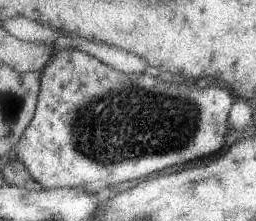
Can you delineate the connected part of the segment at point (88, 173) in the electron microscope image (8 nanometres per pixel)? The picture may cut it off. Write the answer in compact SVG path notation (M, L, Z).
M70 48L60 51L56 54L53 62L50 62L43 70L43 83L41 86L41 97L37 115L32 124L25 132L24 138L18 143L16 152L18 160L24 162L32 171L34 178L44 186L45 189L59 189L66 187L69 189L86 189L89 193L102 193L104 190L116 187L120 183L126 181L140 180L146 176L156 175L164 168L176 166L176 164L186 164L186 162L194 162L200 158L208 158L212 154L218 154L224 144L226 144L226 136L228 136L229 118L231 117L234 105L239 98L238 94L220 88L220 86L212 86L212 88L192 88L190 86L180 86L180 84L170 84L164 82L162 78L150 76L150 74L126 74L112 65L105 64L102 60L79 50L78 48Z

